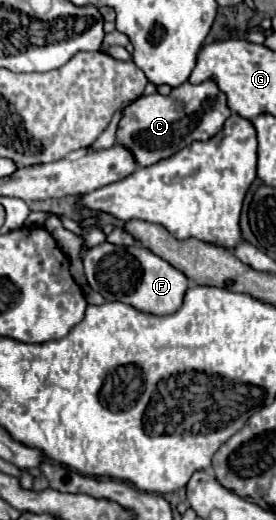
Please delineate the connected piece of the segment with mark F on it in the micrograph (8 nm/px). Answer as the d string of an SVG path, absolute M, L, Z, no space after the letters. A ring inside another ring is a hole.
M105 241L87 249L83 255L83 265L87 283L93 291L99 291L107 301L121 301L151 315L175 313L181 307L189 285L187 277L179 269L157 257L153 251L135 245L125 247Z

